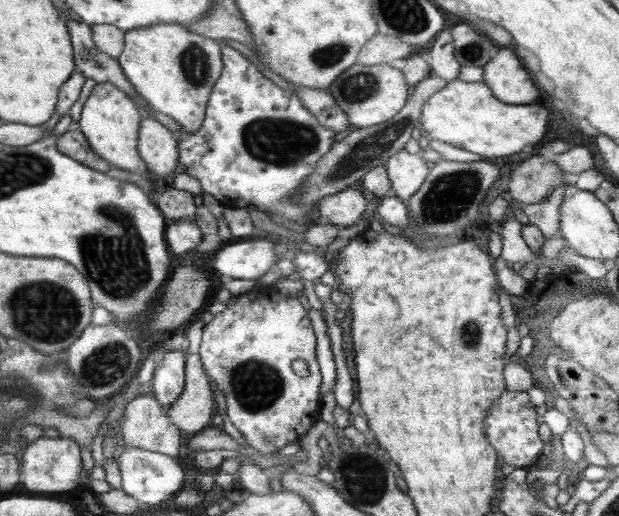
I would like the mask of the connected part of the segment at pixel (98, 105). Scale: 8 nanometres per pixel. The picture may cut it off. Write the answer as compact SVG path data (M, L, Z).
M109 82L97 83L83 105L76 127L101 159L116 168L146 177L150 173L138 152L138 131L142 118L138 105L124 91Z

